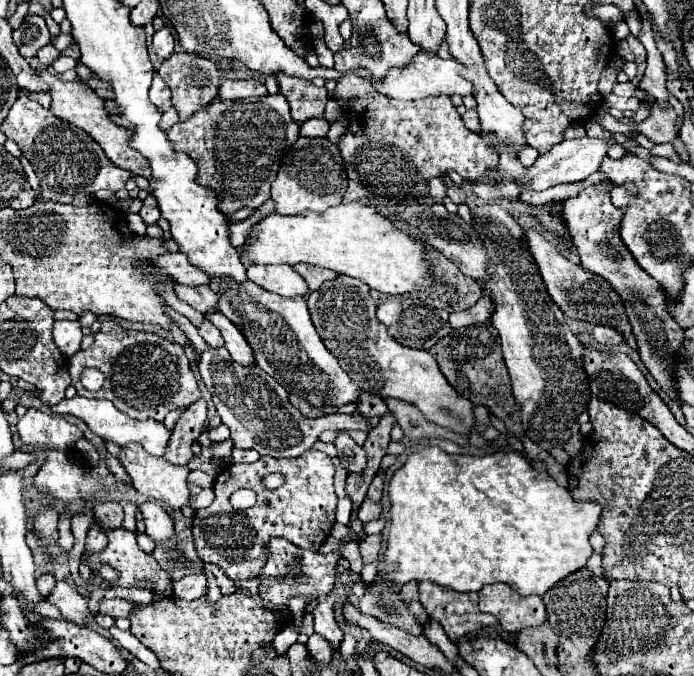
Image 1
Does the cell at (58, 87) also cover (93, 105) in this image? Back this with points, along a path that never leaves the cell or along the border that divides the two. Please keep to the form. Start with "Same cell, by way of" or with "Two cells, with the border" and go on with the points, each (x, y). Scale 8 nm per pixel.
Same cell, by way of (74, 95)

